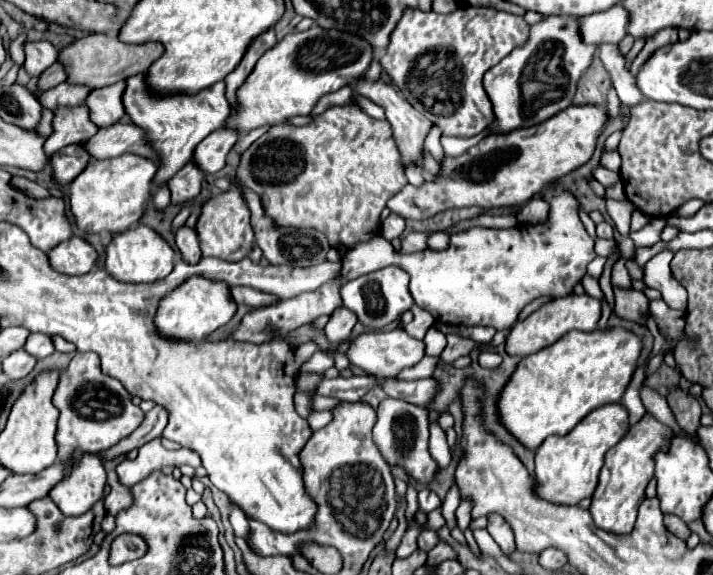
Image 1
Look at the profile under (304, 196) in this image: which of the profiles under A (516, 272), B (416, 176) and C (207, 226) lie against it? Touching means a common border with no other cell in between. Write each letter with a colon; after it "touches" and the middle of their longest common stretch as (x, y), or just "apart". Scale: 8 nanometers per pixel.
A: touches (362, 241)
B: touches (405, 175)
C: touches (238, 189)

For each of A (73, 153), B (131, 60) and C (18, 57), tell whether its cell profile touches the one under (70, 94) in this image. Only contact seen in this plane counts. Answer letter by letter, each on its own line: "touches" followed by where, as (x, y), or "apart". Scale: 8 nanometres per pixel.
A: apart
B: touches (79, 84)
C: apart

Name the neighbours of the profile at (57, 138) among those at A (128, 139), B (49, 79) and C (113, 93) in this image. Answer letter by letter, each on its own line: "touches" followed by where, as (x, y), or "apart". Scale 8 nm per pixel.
A: touches (89, 136)
B: apart
C: touches (89, 118)

